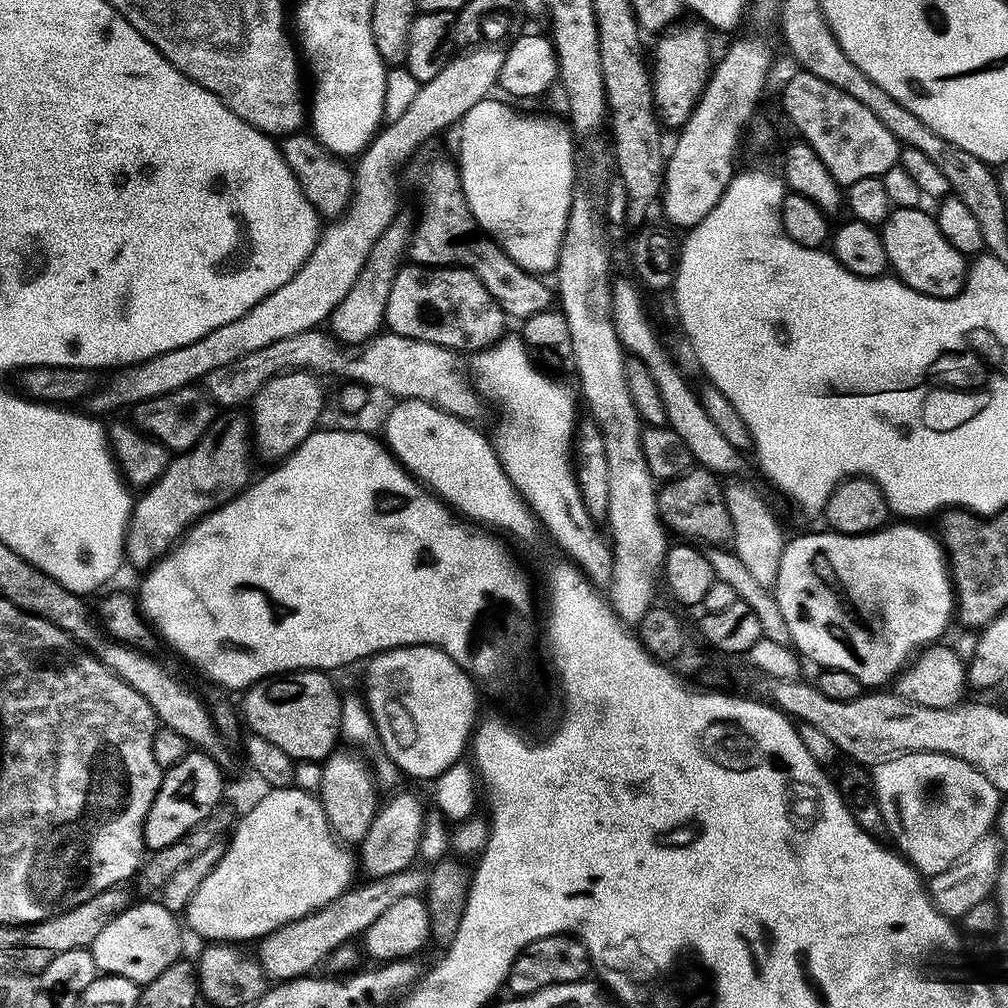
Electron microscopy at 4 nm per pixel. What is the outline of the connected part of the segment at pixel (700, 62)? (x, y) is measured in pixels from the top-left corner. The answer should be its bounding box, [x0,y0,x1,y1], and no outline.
[650,23,712,122]

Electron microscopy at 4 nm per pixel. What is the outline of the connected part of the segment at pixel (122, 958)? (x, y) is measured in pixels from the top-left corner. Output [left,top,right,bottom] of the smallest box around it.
[90,902,182,986]

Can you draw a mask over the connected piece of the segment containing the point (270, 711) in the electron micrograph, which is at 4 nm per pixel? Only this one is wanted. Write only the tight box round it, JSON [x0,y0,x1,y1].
[238,670,342,762]

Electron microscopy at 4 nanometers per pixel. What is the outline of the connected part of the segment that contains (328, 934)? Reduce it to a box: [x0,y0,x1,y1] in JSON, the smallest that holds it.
[258,890,373,982]

